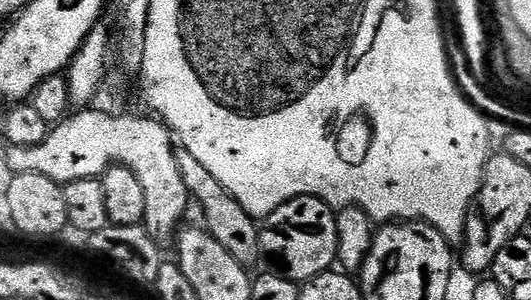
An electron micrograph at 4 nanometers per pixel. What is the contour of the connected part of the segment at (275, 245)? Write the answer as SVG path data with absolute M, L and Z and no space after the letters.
M296 197L278 211L263 218L260 248L265 258L272 257L277 270L297 283L307 283L320 273L329 272L337 264L336 213L321 197Z

